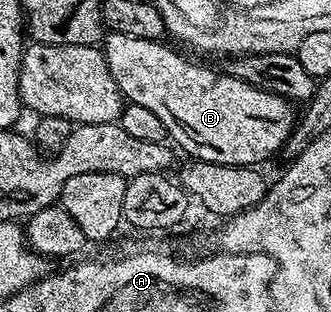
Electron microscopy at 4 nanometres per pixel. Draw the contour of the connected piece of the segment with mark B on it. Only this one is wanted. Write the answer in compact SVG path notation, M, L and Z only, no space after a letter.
M109 32L103 40L103 51L105 54L105 61L111 70L111 78L115 78L115 86L119 86L122 97L128 103L138 104L139 106L147 106L147 110L151 110L163 122L163 126L167 126L169 131L169 140L172 141L178 149L182 148L186 152L187 157L192 158L194 161L201 161L203 163L219 163L219 164L232 164L232 165L250 165L261 166L264 160L269 160L280 153L281 148L288 140L288 136L293 132L295 125L295 114L293 116L294 105L290 101L284 100L282 96L276 96L263 90L251 86L247 82L243 82L239 78L228 74L220 74L216 76L209 68L204 68L201 64L196 64L193 60L184 60L179 53L176 52L176 47L168 48L168 43L160 40L148 40L147 38L131 38L127 34L115 34Z

